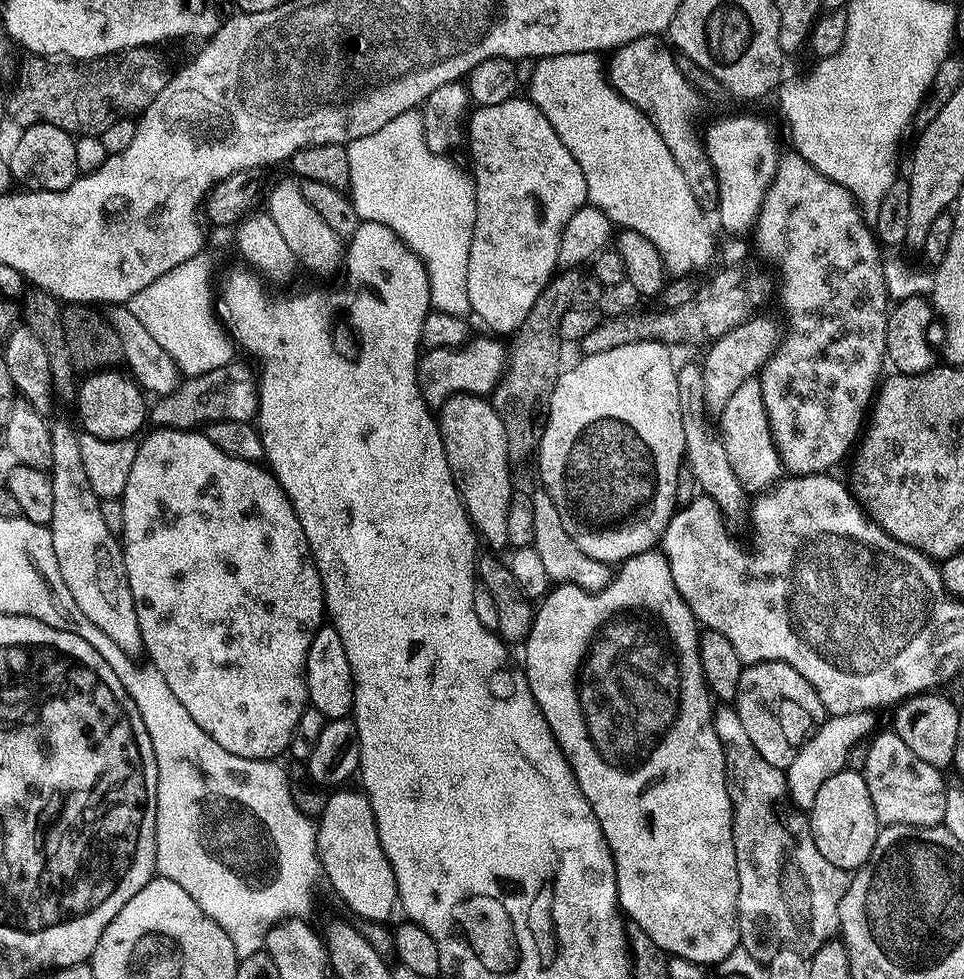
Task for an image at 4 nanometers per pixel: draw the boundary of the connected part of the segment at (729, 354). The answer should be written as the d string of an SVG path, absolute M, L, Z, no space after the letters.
M749 318L707 345L708 353L705 354L704 360L702 359L702 367L706 386L704 407L709 417L719 418L723 414L731 396L738 391L738 386L742 386L742 382L753 379L759 373L772 356L777 342L778 332L776 336L776 330L770 321Z

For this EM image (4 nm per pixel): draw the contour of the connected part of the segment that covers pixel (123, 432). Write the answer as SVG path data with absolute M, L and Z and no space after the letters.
M105 370L85 375L79 381L79 392L74 405L80 411L79 427L94 438L103 440L131 440L136 431L146 424L145 393L136 380L129 378L120 370Z

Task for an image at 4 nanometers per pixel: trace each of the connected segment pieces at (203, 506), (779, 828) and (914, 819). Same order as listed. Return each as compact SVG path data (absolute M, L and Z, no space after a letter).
M183 428L152 430L144 444L142 440L136 445L134 466L130 466L122 497L126 514L122 547L130 594L136 603L138 626L142 630L144 652L152 659L149 660L151 667L156 668L162 678L166 678L166 686L170 686L174 698L186 706L190 718L194 718L194 722L198 722L198 726L202 726L202 730L206 730L206 734L210 734L210 738L214 738L222 750L230 750L230 754L238 754L238 758L275 761L280 758L276 756L289 751L298 718L302 718L305 708L309 707L304 677L306 654L316 629L325 623L326 609L320 570L308 551L308 539L302 530L302 522L298 522L298 514L294 514L294 506L288 501L279 479L267 467L260 466L240 456L228 455L210 442L203 431Z
M735 707L715 709L716 733L724 747L724 773L732 807L734 854L738 862L738 910L740 946L759 962L773 960L778 953L791 950L813 954L840 931L840 903L848 889L849 869L826 862L826 854L816 845L809 813L793 802L788 792L785 769L770 766L750 742L746 726L738 718Z
M887 730L871 737L867 745L868 753L866 766L863 770L863 778L866 782L866 790L870 790L870 802L874 802L874 814L881 825L905 824L906 826L918 826L919 828L935 828L943 825L946 814L946 798L948 788L942 777L941 769L930 766L930 762L922 762L902 738L898 738L895 731Z

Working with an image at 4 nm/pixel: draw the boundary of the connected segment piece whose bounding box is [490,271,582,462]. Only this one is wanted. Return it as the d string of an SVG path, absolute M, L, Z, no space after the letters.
M564 273L553 275L551 281L538 294L538 302L526 314L526 322L511 337L512 348L506 352L506 367L495 388L490 393L490 403L496 409L498 418L502 418L502 426L506 430L509 461L524 460L535 453L540 446L540 439L548 421L550 398L554 394L554 386L560 380L560 323L562 314L571 305L571 290L578 285L581 273L565 276Z

